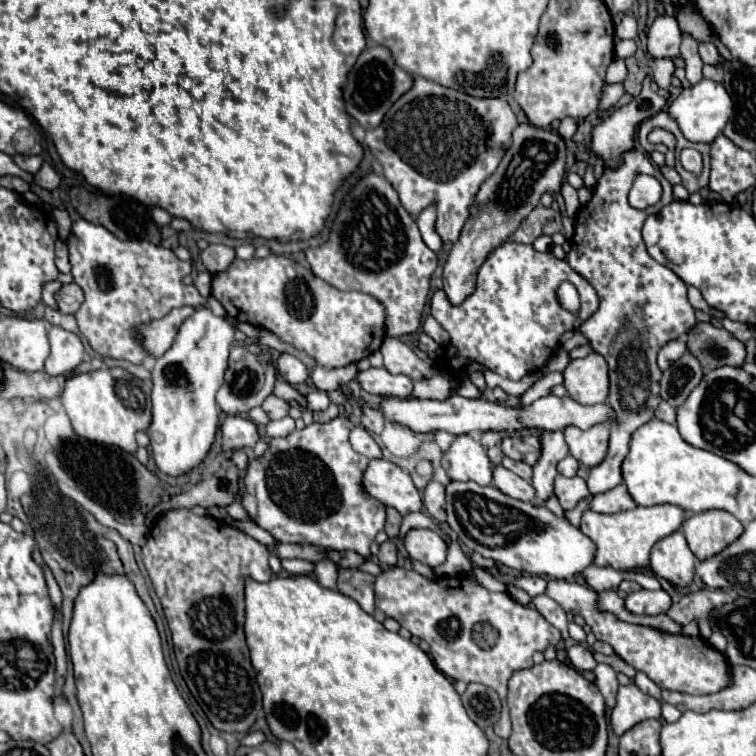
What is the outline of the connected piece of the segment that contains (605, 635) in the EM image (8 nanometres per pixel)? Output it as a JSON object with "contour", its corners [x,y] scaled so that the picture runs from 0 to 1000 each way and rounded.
{"contour":[[[743,766],[725,769],[722,787],[743,800],[746,808],[757,808],[767,816],[772,816],[775,827],[780,827],[783,837],[791,848],[807,851],[828,877],[833,877],[841,888],[854,890],[870,909],[899,914],[899,917],[915,917],[915,919],[934,919],[947,917],[963,906],[963,877],[960,869],[942,858],[937,848],[929,843],[907,843],[907,840],[886,840],[862,829],[847,829],[817,821],[810,811],[796,811],[788,803],[788,784],[767,771],[754,771]]]}

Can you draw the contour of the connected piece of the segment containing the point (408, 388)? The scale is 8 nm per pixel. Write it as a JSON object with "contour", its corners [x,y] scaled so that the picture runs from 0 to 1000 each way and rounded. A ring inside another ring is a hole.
{"contour":[[[489,485],[484,491],[476,491],[474,504],[476,512],[492,522],[526,525],[526,528],[545,525],[545,501],[537,496],[519,496],[508,485],[503,488]]]}

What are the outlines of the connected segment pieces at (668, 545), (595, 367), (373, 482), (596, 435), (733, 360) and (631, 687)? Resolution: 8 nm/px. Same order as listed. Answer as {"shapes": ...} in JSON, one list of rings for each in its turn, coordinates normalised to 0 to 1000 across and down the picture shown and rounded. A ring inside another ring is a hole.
{"shapes":[[[[899,702],[873,713],[860,731],[862,755],[892,776],[910,776],[918,766],[921,737]]],[[[783,464],[772,475],[757,475],[746,488],[746,509],[751,522],[770,536],[804,530],[804,480]]],[[[492,607],[481,626],[484,649],[505,663],[511,671],[521,671],[529,681],[550,679],[558,673],[558,660],[545,639],[542,628],[511,607]]],[[[794,560],[780,567],[749,565],[749,586],[754,599],[775,618],[788,618],[804,597],[804,562]]],[[[921,427],[910,440],[910,464],[929,480],[934,488],[968,483],[979,485],[987,475],[987,459],[960,435],[950,435],[939,427]]],[[[839,903],[823,906],[817,911],[817,927],[810,938],[810,964],[815,972],[836,964],[841,956],[854,951],[873,951],[876,930],[854,917],[849,917]]]]}

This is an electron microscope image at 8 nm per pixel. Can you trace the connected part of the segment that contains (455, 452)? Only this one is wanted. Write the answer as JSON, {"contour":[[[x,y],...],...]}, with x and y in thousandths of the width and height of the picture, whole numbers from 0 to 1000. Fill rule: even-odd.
{"contour":[[[608,575],[585,604],[585,618],[595,636],[627,636],[632,642],[651,639],[651,612],[643,594],[624,575]]]}

